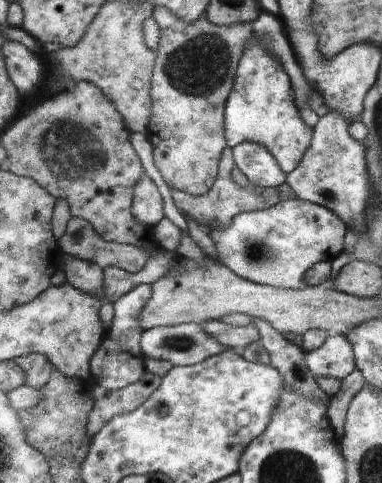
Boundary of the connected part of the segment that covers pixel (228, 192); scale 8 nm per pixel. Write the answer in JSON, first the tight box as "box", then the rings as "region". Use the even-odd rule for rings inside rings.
{"box":[171,144,282,229],"region":[[[228,144],[226,151],[222,154],[221,164],[218,166],[217,180],[214,182],[214,187],[209,193],[203,194],[203,196],[194,196],[187,194],[187,192],[172,190],[171,197],[178,212],[182,216],[189,216],[196,223],[208,229],[221,228],[221,226],[229,228],[234,218],[243,212],[265,210],[278,204],[282,194],[277,187],[266,188],[249,183],[245,188],[241,188],[239,184],[235,184],[233,176],[231,176],[231,170],[233,170],[234,166],[234,154]]]}

